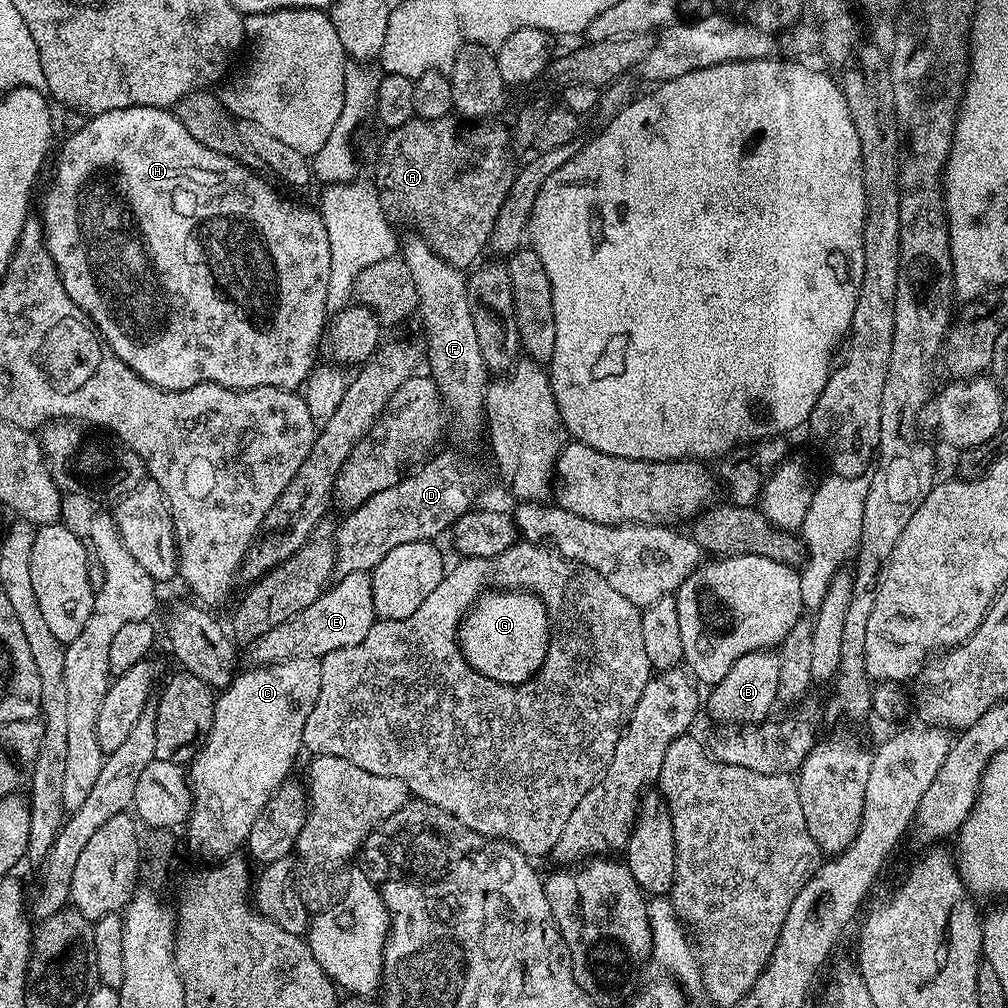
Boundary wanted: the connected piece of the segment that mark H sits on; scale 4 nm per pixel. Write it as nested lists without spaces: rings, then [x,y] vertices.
[[[130,106],[122,110],[97,112],[89,115],[71,135],[72,137],[65,142],[64,149],[60,152],[60,161],[57,162],[56,169],[52,172],[52,181],[49,182],[48,189],[44,192],[44,216],[42,215],[44,244],[48,247],[48,253],[54,262],[54,266],[58,270],[60,281],[66,290],[66,294],[74,301],[77,309],[87,317],[92,327],[96,329],[104,343],[111,348],[115,356],[122,358],[122,362],[126,362],[126,366],[130,366],[130,370],[134,370],[146,382],[150,382],[162,390],[170,390],[171,392],[181,392],[190,386],[198,386],[199,384],[217,384],[218,386],[226,386],[227,388],[274,386],[275,388],[299,389],[314,371],[314,365],[317,363],[317,361],[315,362],[316,347],[318,349],[321,347],[322,337],[326,332],[326,321],[330,316],[328,306],[328,298],[330,295],[328,290],[330,286],[330,237],[326,234],[324,219],[320,216],[319,211],[317,211],[315,207],[303,208],[300,204],[291,204],[290,201],[283,200],[283,198],[259,176],[259,171],[241,164],[240,161],[234,159],[233,156],[218,154],[214,150],[209,150],[207,146],[202,146],[202,142],[194,142],[194,138],[190,138],[190,134],[186,134],[186,126],[182,126],[182,122],[178,122],[178,118],[167,108]]]

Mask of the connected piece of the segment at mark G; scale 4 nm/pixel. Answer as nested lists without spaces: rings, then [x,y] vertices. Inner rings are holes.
[[[488,590],[460,624],[460,653],[476,672],[499,684],[522,684],[544,665],[552,626],[540,597],[531,590]]]

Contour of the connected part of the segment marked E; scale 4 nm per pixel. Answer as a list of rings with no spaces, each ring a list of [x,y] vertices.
[[[367,572],[346,574],[319,593],[301,612],[282,622],[282,626],[274,626],[270,634],[258,638],[247,649],[248,656],[256,666],[286,664],[290,660],[320,660],[334,650],[358,646],[358,642],[362,642],[362,638],[370,634],[377,619],[371,575]]]

